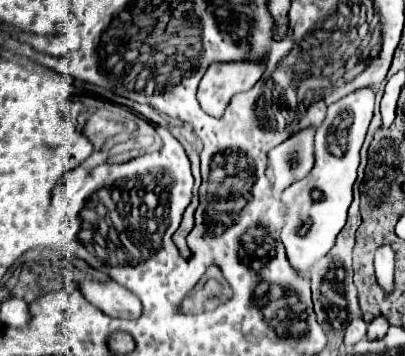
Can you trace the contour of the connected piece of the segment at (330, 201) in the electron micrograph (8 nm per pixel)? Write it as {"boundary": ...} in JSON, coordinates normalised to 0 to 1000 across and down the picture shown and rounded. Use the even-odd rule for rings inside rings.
{"boundary":[[[896,247],[891,258],[872,258],[847,281],[817,292],[807,331],[778,376],[773,478],[733,517],[719,517],[694,551],[699,573],[709,579],[709,624],[694,652],[694,674],[709,697],[714,736],[723,742],[723,753],[733,753],[733,764],[763,764],[773,736],[793,730],[793,719],[802,719],[822,697],[837,646],[852,635],[857,584],[872,562],[867,528],[886,472],[886,421],[921,326],[921,292],[926,247]]]}

